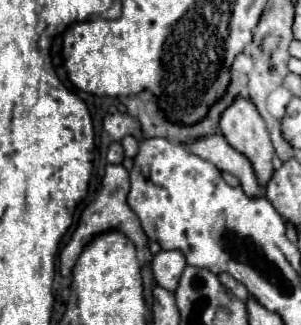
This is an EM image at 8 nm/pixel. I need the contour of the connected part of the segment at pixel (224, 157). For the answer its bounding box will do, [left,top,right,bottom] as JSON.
[189,133,263,195]

